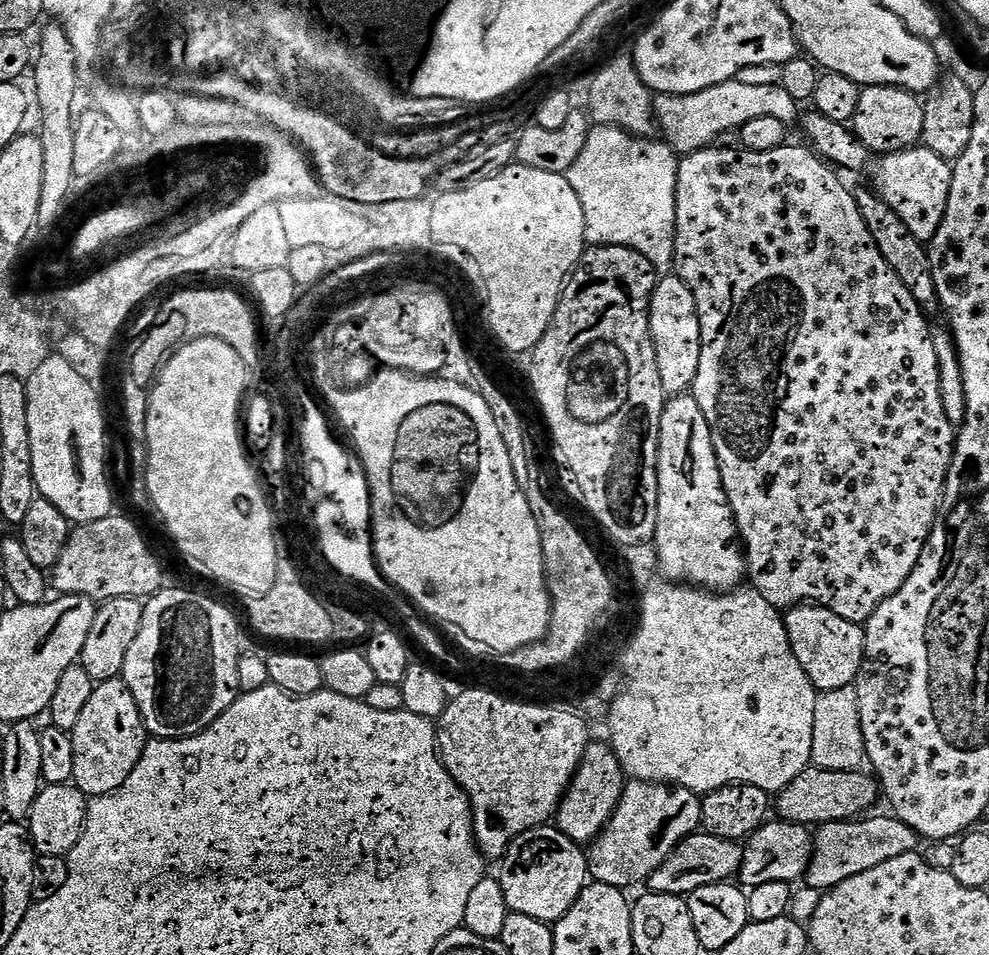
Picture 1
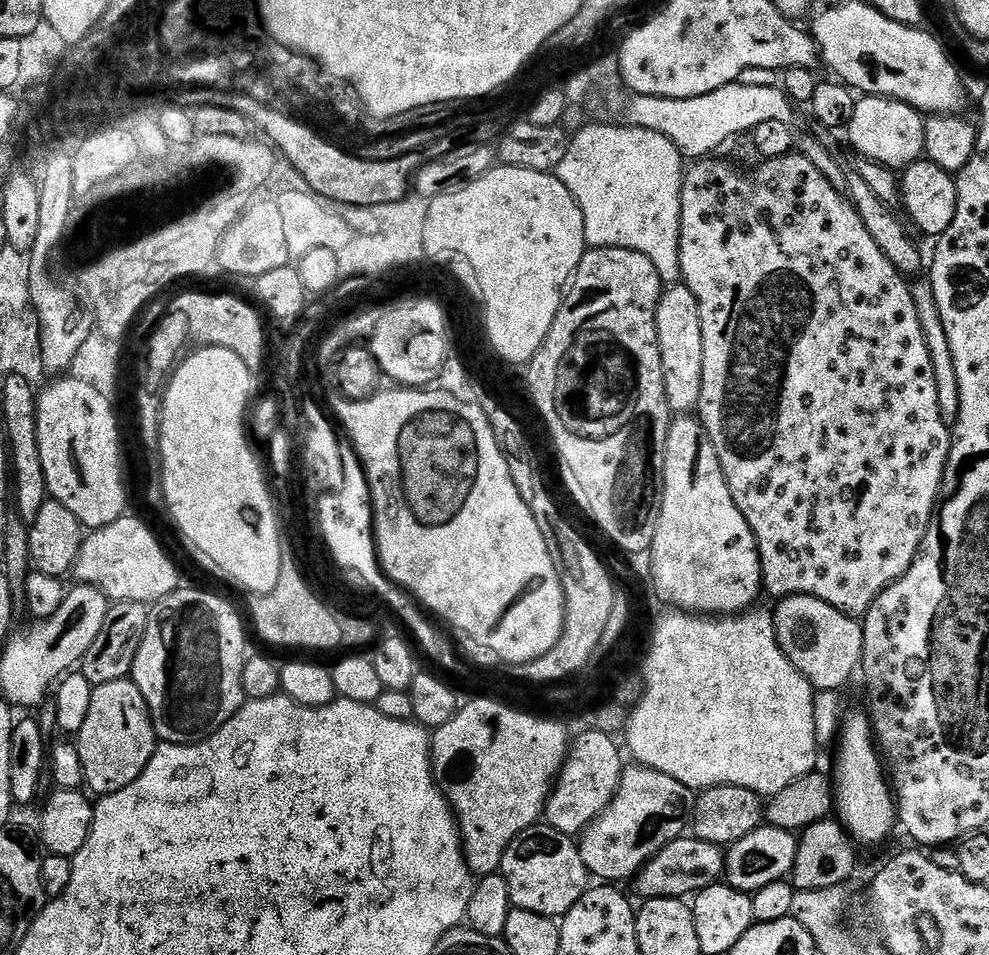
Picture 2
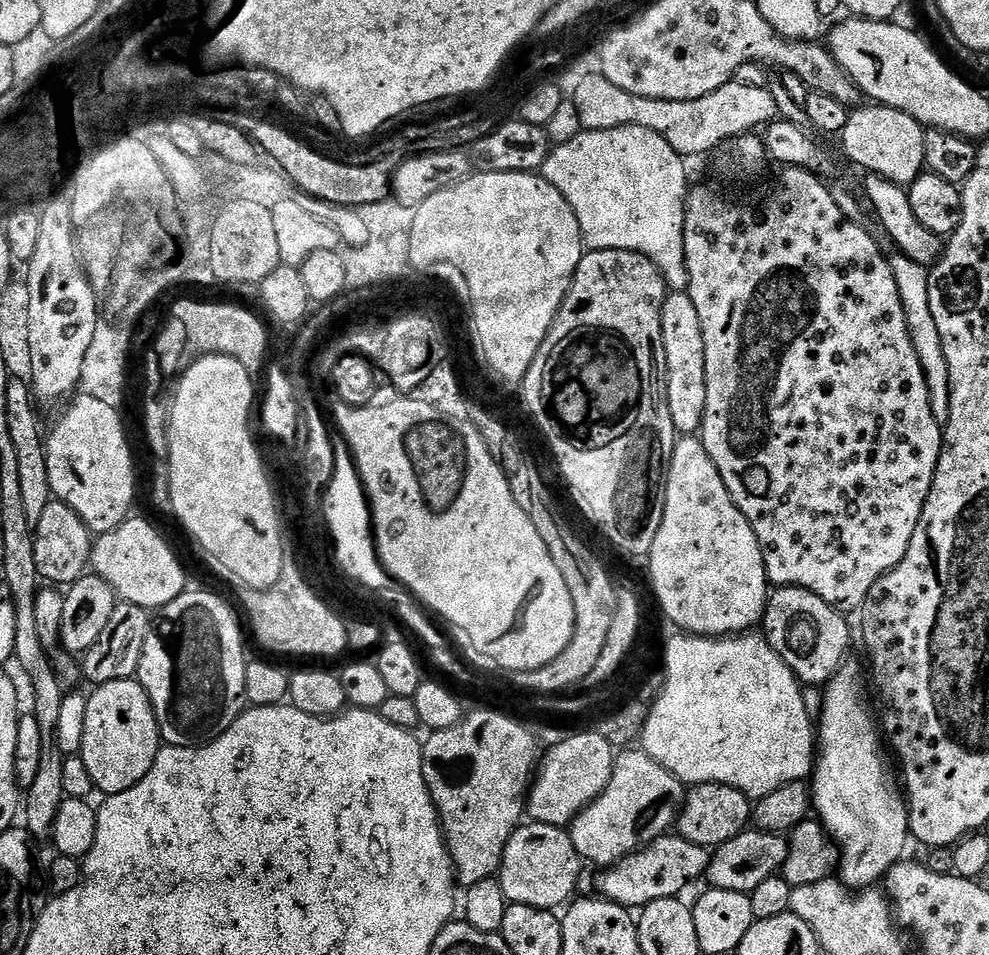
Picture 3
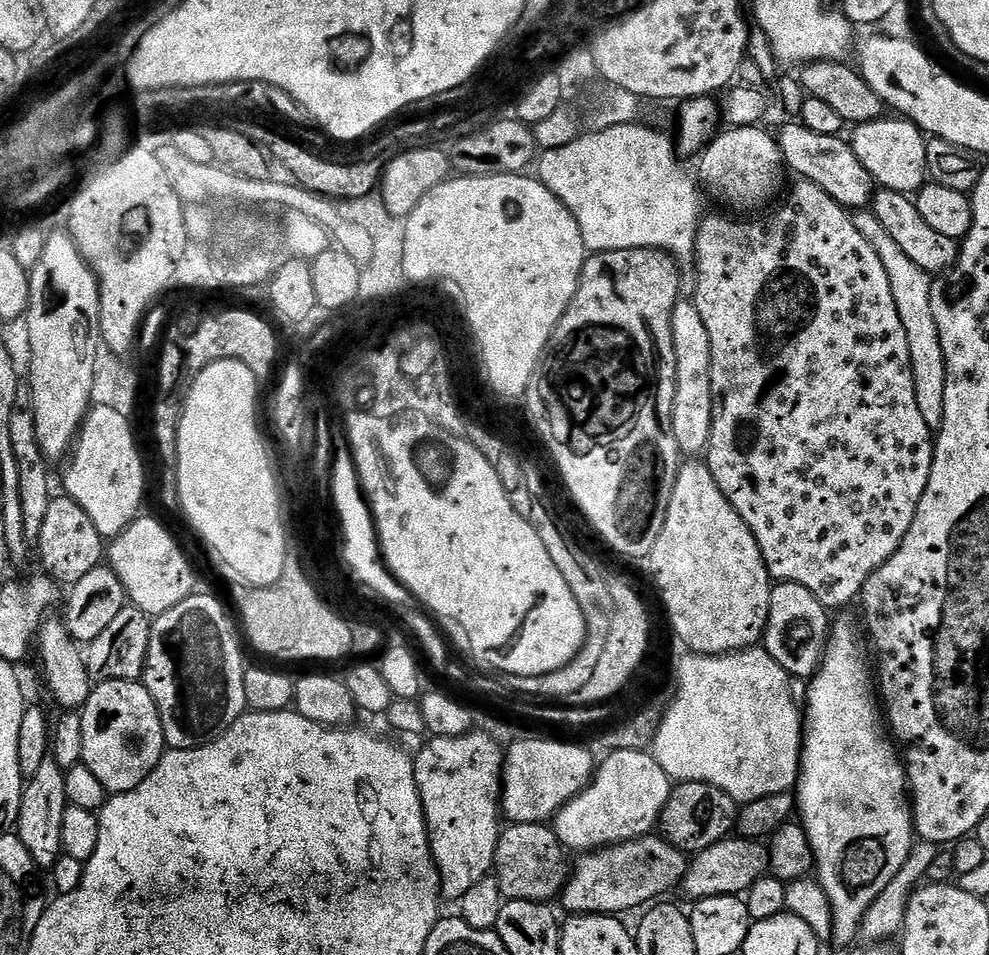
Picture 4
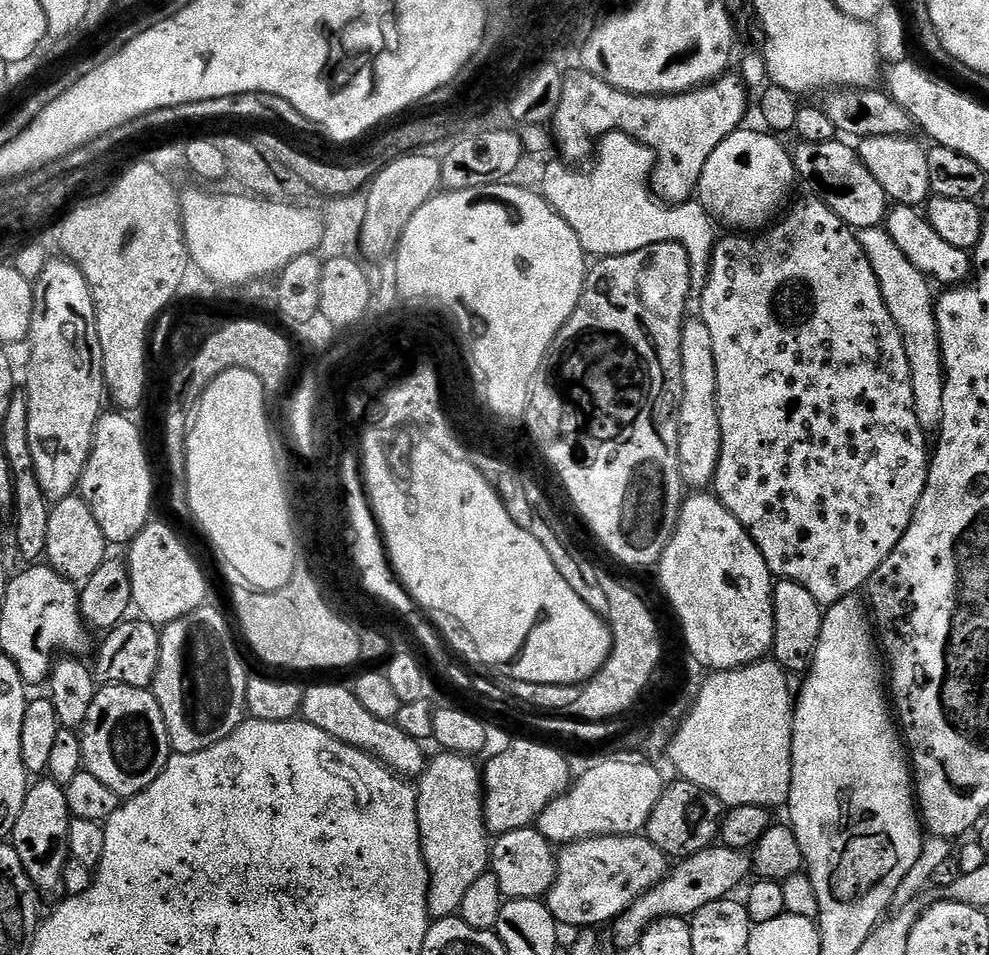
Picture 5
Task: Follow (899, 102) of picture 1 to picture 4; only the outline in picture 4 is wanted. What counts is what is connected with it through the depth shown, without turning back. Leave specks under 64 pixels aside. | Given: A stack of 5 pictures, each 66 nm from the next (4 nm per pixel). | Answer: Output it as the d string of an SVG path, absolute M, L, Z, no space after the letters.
M881 118L865 124L855 125L851 129L850 143L852 153L866 166L873 185L900 192L904 196L912 196L924 187L928 180L926 166L926 146L928 140L917 124L903 118L888 120Z

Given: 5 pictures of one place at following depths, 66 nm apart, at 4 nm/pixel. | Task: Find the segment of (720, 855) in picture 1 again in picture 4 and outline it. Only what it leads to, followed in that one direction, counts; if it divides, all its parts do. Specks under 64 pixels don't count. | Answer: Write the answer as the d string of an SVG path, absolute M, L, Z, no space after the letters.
M659 834L643 836L641 840L627 840L624 844L611 844L608 848L598 848L594 852L585 852L575 861L571 869L568 882L564 885L562 901L564 900L565 913L574 916L585 914L625 914L631 908L643 909L645 906L656 902L663 892L668 892L672 887L683 881L688 873L690 863L685 853L676 849L670 841Z

